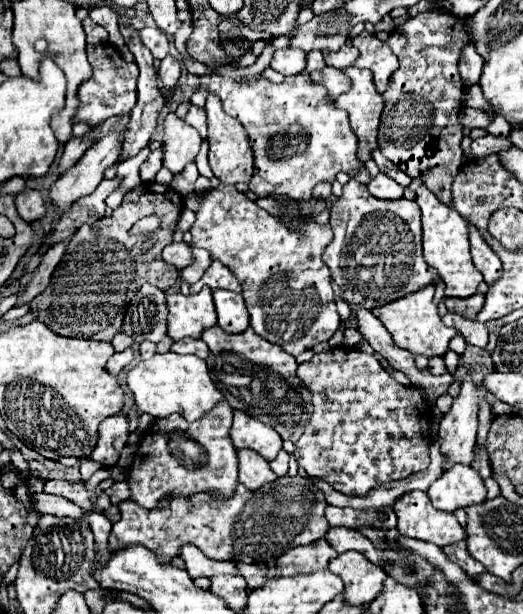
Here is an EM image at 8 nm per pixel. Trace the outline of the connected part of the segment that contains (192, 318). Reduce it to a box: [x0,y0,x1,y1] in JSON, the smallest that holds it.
[167,288,217,342]

